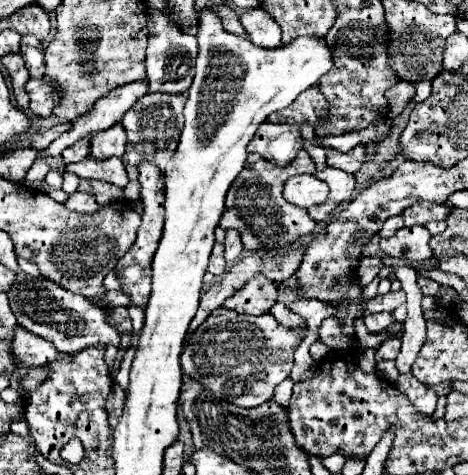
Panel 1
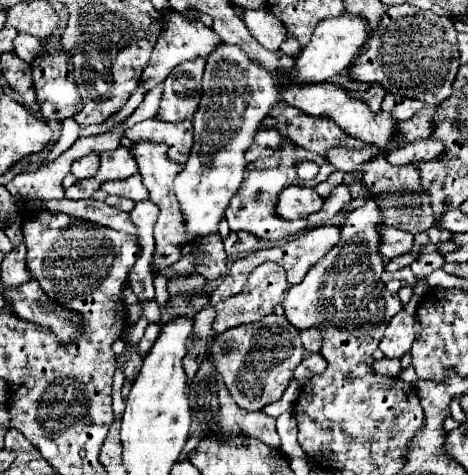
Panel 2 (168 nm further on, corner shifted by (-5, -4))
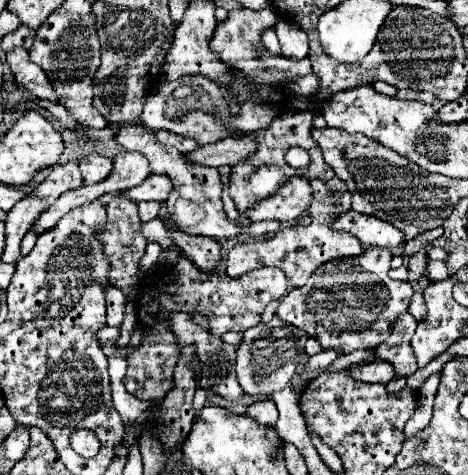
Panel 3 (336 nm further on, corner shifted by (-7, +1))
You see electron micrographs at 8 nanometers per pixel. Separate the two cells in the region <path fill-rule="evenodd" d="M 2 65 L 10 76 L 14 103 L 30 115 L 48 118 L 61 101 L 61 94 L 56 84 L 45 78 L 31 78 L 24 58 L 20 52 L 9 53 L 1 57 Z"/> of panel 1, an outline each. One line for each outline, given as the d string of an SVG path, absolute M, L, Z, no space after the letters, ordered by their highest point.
M20 52L9 53L1 57L2 65L8 71L10 76L12 91L14 91L14 103L23 111L28 111L29 95L25 91L27 81L31 78L27 67L25 67L24 58L21 57Z
M30 78L25 91L30 99L28 113L33 116L50 117L61 101L61 94L56 84L48 82L45 78Z

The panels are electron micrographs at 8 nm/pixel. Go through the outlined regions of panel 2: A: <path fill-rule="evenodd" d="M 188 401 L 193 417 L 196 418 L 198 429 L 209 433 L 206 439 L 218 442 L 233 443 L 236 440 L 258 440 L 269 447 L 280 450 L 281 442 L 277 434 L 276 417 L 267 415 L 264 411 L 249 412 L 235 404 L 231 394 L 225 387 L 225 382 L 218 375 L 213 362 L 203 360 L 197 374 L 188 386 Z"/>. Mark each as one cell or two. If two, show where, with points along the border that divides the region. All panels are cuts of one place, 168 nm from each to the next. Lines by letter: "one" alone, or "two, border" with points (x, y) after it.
A: one

